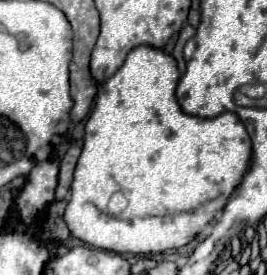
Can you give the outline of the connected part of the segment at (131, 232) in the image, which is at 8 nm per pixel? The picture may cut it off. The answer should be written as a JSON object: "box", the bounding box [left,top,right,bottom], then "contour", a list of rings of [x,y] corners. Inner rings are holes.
{"box":[63,47,251,255],"contour":[[[137,47],[127,55],[123,67],[99,87],[93,113],[85,123],[83,151],[73,173],[71,199],[63,215],[63,221],[75,239],[81,239],[95,249],[107,249],[121,255],[155,255],[187,245],[199,229],[209,225],[221,207],[225,207],[225,199],[229,199],[233,187],[237,187],[241,175],[249,167],[251,139],[235,113],[223,113],[215,119],[185,115],[175,99],[177,81],[179,71],[171,55],[163,49]],[[117,191],[118,207],[125,208],[122,212],[126,217],[113,217],[111,195]]]}

